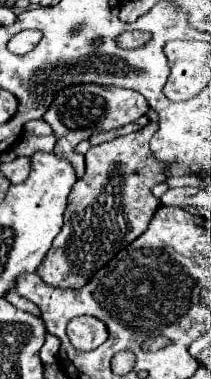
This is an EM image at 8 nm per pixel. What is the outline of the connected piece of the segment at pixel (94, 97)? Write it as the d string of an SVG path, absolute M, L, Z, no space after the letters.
M72 84L54 94L54 102L48 108L48 112L44 114L44 120L52 126L54 136L58 138L54 152L72 164L76 178L80 180L84 174L84 156L76 154L74 146L78 142L90 138L94 132L132 124L136 118L144 116L146 112L148 112L146 98L134 90L116 88L116 86L108 88L108 86L100 86L100 84Z

